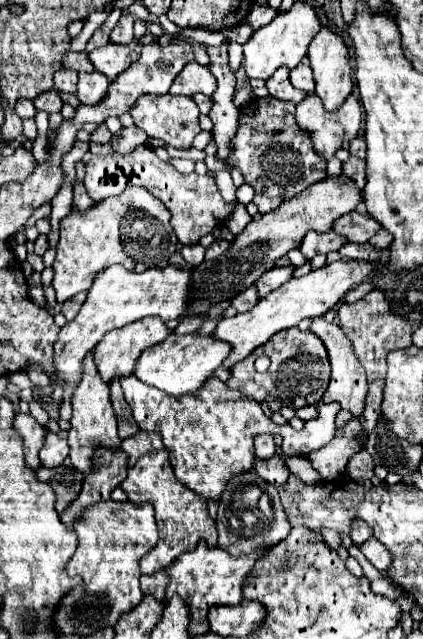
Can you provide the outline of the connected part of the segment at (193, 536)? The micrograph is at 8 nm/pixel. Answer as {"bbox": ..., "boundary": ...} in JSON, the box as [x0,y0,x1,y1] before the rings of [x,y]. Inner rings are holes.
{"bbox":[120,449,216,575],"boundary":[[[166,449],[140,457],[138,463],[128,469],[128,477],[124,479],[124,483],[120,487],[126,491],[126,495],[132,503],[136,503],[136,505],[152,503],[156,509],[160,541],[150,553],[144,555],[144,559],[140,559],[142,575],[154,575],[156,571],[162,571],[172,561],[176,561],[176,557],[180,555],[180,549],[194,549],[198,545],[198,541],[206,541],[206,543],[210,543],[210,547],[216,545],[216,525],[208,517],[206,499],[196,495],[194,491],[186,489],[174,477],[174,469],[170,465],[170,453]]]}

